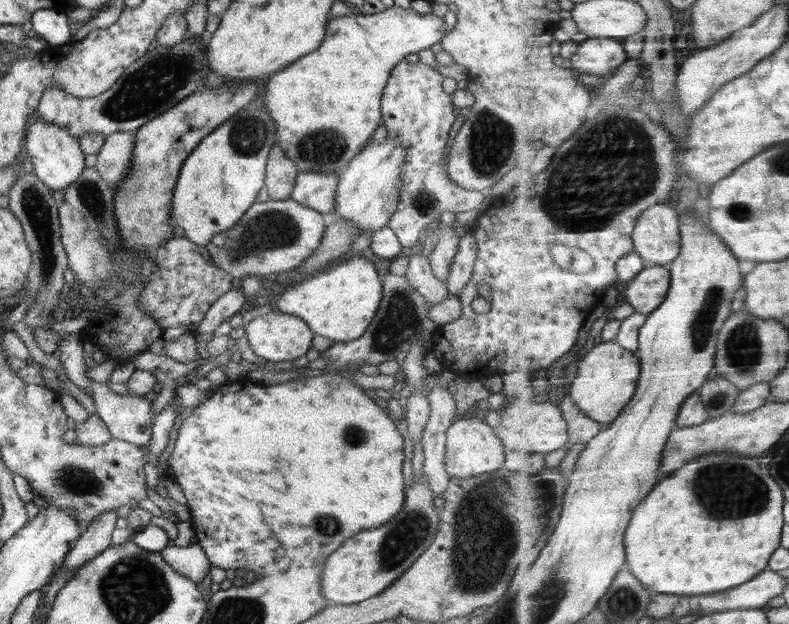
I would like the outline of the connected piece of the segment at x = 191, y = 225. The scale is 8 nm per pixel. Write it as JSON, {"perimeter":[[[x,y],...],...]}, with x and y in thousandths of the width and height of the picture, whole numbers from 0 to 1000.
{"perimeter":[[[307,173],[303,179],[299,179],[299,184],[294,186],[292,191],[286,192],[284,199],[275,202],[267,215],[264,215],[246,242],[241,244],[238,253],[232,260],[231,269],[227,276],[227,284],[223,293],[223,298],[219,304],[219,316],[218,316],[218,348],[221,348],[221,357],[223,362],[232,365],[232,378],[234,378],[238,385],[242,385],[246,391],[253,394],[261,394],[264,389],[267,388],[269,380],[272,375],[279,372],[286,373],[292,369],[304,349],[317,335],[319,327],[323,327],[322,321],[324,321],[324,314],[327,314],[327,308],[332,298],[336,296],[336,266],[338,261],[340,248],[342,248],[342,240],[351,231],[351,199],[347,196],[345,188],[342,188],[342,179],[340,176],[327,176],[327,173]]]}

